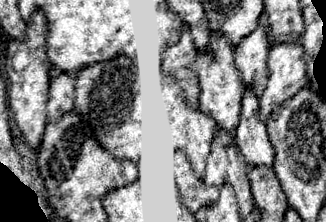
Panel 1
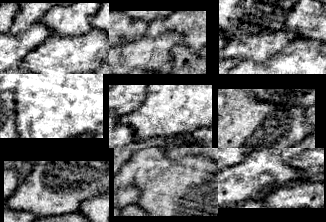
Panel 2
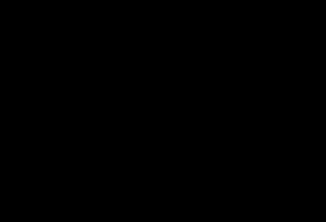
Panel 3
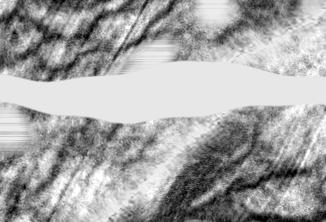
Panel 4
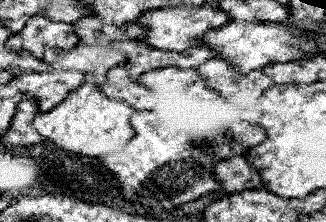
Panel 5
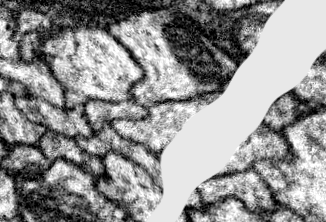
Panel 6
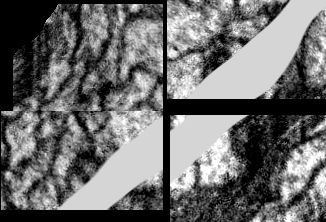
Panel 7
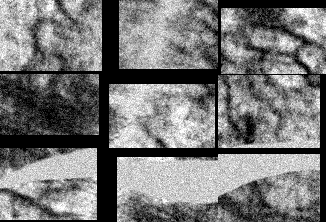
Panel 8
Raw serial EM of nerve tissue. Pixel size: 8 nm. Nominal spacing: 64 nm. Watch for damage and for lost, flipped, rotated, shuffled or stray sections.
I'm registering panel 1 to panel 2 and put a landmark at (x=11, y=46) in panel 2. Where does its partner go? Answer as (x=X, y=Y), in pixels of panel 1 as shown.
(x=255, y=115)

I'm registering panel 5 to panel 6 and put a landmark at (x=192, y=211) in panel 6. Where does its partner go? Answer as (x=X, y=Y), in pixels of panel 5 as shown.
(x=223, y=36)

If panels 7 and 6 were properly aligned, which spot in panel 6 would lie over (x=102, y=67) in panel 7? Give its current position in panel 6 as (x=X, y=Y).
(x=114, y=154)

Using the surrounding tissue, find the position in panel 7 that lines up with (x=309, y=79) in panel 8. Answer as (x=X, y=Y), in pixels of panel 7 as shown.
(x=5, y=156)

